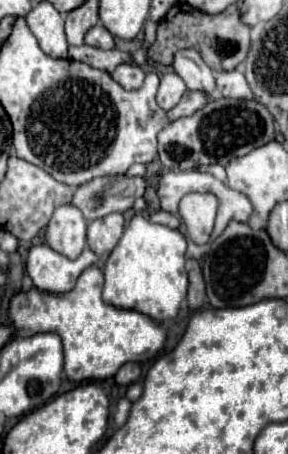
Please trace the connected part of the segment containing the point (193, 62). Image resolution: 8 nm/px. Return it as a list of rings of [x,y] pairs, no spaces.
[[[178,50],[174,54],[174,72],[186,82],[192,92],[204,92],[214,96],[214,70],[210,70],[196,50]]]

